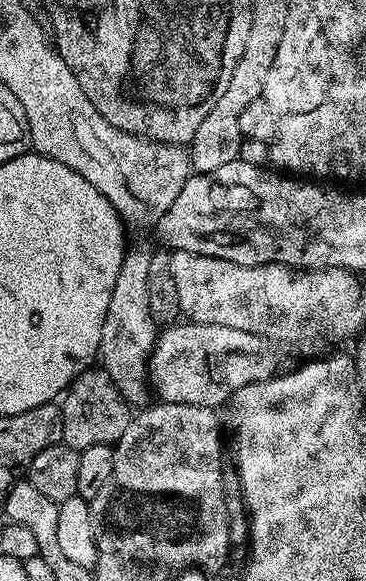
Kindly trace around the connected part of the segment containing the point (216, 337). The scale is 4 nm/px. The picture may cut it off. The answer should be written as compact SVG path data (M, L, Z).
M175 322L163 327L150 354L148 380L152 392L159 401L167 404L191 404L205 408L221 409L246 384L255 384L279 375L282 364L282 352L275 341L236 330L233 326L212 326L193 322Z

